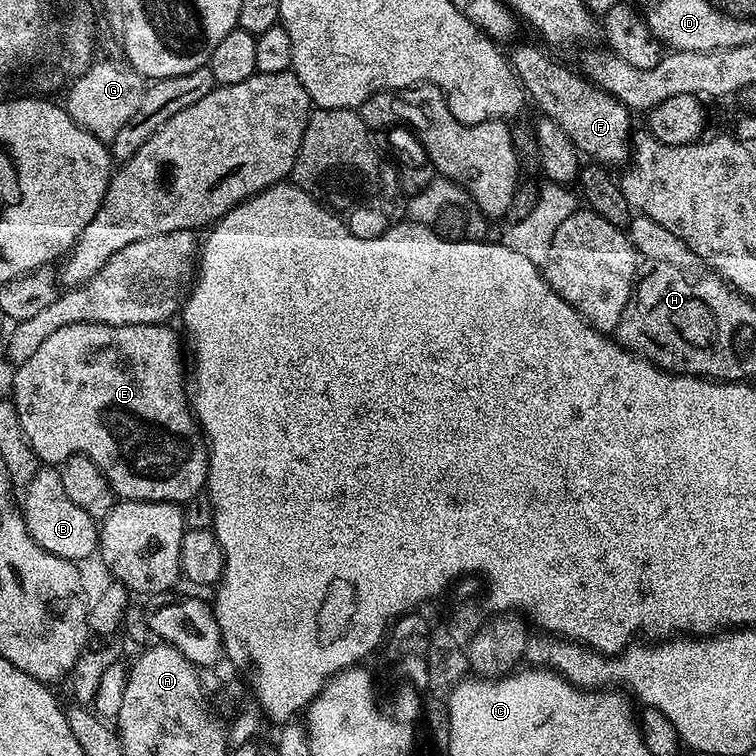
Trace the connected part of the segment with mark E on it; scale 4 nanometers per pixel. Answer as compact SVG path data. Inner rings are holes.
M160 323L160 324L148 324L148 325L102 325L102 324L71 324L71 325L70 325L70 326L62 326L62 330L54 330L54 334L50 334L50 338L46 338L46 342L42 342L42 346L38 346L38 350L34 350L34 354L30 354L30 358L29 358L29 359L28 359L28 360L27 360L27 361L26 361L26 362L22 362L22 363L21 363L21 364L20 364L20 365L19 365L19 366L18 366L18 367L17 367L17 368L16 368L16 369L15 369L15 371L16 371L16 377L14 377L14 378L13 378L13 380L12 380L12 393L10 393L10 399L11 399L11 401L12 401L12 403L13 403L13 404L15 404L15 405L16 405L16 409L17 409L17 410L18 410L18 418L22 418L22 430L23 430L23 431L24 431L24 433L25 433L25 434L26 434L26 438L27 438L27 439L28 439L28 444L29 444L29 446L30 446L30 447L32 447L32 449L33 449L33 450L34 450L34 454L38 454L38 458L39 458L39 459L40 459L40 462L41 462L41 465L44 465L44 466L62 466L62 465L64 465L64 464L65 464L65 463L66 463L66 461L67 461L67 460L68 460L68 459L70 459L70 458L71 458L71 457L72 457L72 456L82 456L82 455L89 455L89 456L90 456L90 457L91 457L91 459L92 459L92 460L93 460L93 462L94 462L94 463L96 463L96 465L98 465L98 467L100 467L100 469L102 469L102 470L103 470L103 471L104 471L104 476L105 476L105 478L107 478L107 479L108 479L108 481L109 481L109 482L110 482L110 486L111 486L111 487L112 487L112 490L113 490L113 493L115 493L115 495L116 495L116 496L117 496L117 497L119 497L119 499L120 499L120 500L161 500L161 501L162 501L162 502L170 502L170 503L171 503L171 504L178 504L178 505L181 505L181 506L184 506L184 505L187 505L187 503L186 503L186 502L187 502L187 500L192 500L192 499L194 499L194 498L195 498L195 496L196 496L196 495L198 495L198 494L199 494L199 492L200 492L200 495L201 495L201 493L203 493L203 492L204 492L204 491L205 491L205 488L206 488L206 485L207 485L207 483L208 483L208 446L207 446L207 443L206 443L206 441L205 441L205 438L204 438L204 434L203 434L203 431L202 431L202 429L201 429L201 426L200 426L200 421L199 421L199 419L198 419L198 417L197 417L197 415L196 415L196 413L195 413L195 412L193 412L193 410L192 410L192 406L191 406L191 403L190 403L190 392L189 392L189 389L188 389L188 388L187 388L187 387L186 387L186 368L185 368L185 372L184 372L184 360L185 360L185 364L186 364L186 352L185 352L185 349L184 349L184 348L183 348L183 347L182 347L182 340L181 340L181 337L180 337L180 336L179 336L179 335L178 335L178 332L177 332L177 336L178 336L178 337L176 337L176 332L175 332L175 330L174 330L174 329L172 329L172 328L170 328L170 327L172 327L172 326L169 326L169 325L168 325L168 324L167 324L167 323Z

